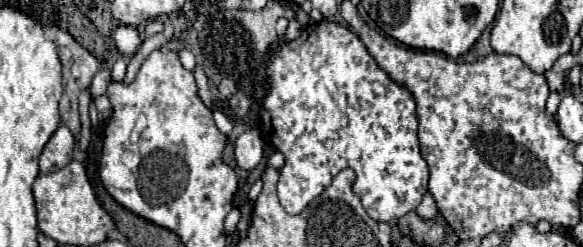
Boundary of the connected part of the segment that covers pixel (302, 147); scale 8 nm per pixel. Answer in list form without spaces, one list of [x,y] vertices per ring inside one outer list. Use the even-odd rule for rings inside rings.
[[[331,21],[309,25],[301,37],[279,45],[267,65],[269,91],[259,112],[261,123],[273,127],[273,147],[285,155],[279,177],[279,201],[287,213],[299,215],[319,197],[343,169],[355,171],[353,193],[361,199],[369,217],[377,221],[397,221],[407,211],[415,211],[427,191],[429,167],[419,153],[417,113],[411,91],[395,83],[369,55],[363,41]]]

